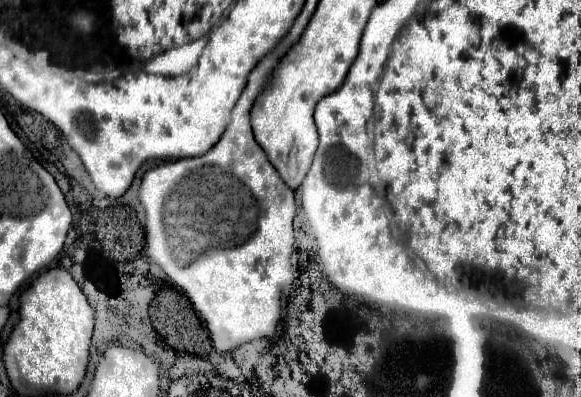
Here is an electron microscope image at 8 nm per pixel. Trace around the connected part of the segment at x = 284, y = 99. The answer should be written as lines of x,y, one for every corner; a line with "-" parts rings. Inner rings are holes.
313,16
299,44
295,44
275,68
267,90
257,98
251,110
255,140
291,190
297,190
303,182
319,144
313,108
319,98
335,92
343,84
359,52
359,40
367,20
369,16

